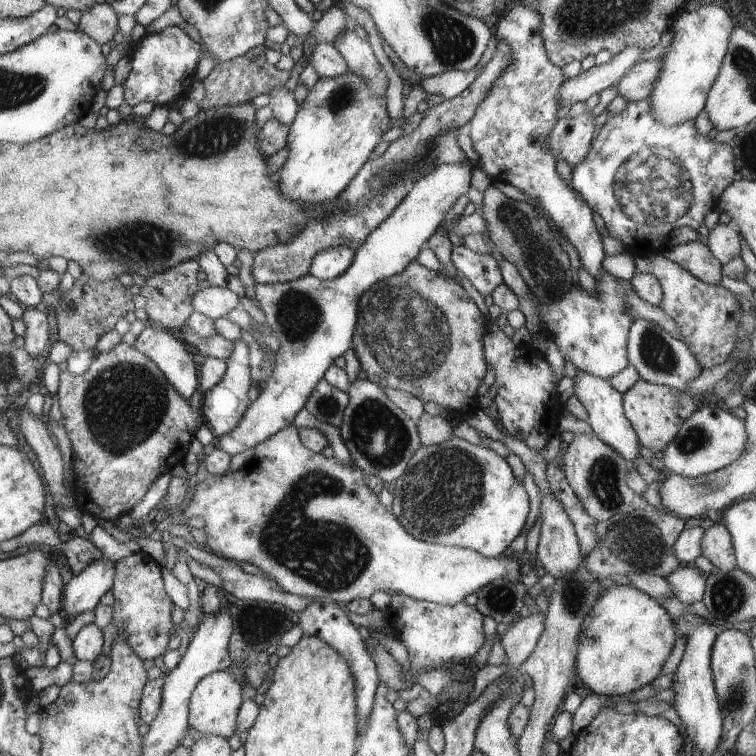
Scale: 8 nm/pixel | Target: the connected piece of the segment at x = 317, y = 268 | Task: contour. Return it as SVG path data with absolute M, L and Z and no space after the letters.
M344 246L326 248L314 256L309 274L320 280L332 280L346 272L354 260L354 252L355 250Z

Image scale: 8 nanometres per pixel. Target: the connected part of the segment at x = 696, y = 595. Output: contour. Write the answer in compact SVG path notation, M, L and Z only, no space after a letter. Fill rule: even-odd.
M682 564L666 576L666 582L672 586L674 596L688 604L703 600L707 577L694 564Z

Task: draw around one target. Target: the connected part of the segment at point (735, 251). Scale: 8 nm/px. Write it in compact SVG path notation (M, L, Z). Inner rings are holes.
M718 223L712 230L709 230L708 248L723 266L730 261L742 256L740 235L732 224Z

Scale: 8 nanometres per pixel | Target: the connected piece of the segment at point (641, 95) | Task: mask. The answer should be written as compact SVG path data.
M648 60L634 64L626 76L622 76L622 80L618 80L618 84L614 84L618 96L623 96L629 101L644 100L654 84L658 82L662 72L662 62L660 60Z

